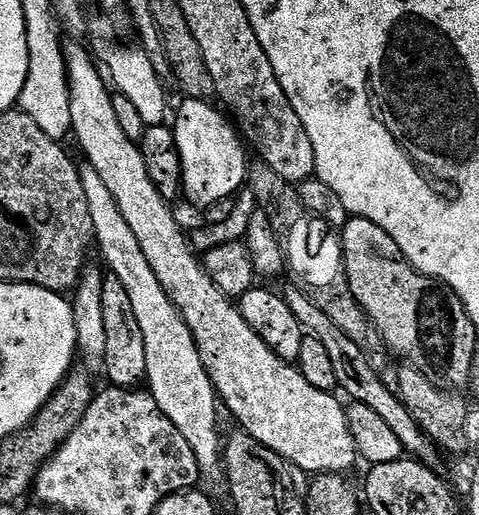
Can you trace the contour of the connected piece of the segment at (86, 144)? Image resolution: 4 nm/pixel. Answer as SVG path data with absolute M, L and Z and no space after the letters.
M72 41L67 44L66 58L68 60L68 88L70 89L70 121L72 122L72 135L84 153L87 166L102 177L106 189L114 196L122 218L130 224L134 238L142 248L146 261L150 261L150 269L154 269L154 277L162 281L162 289L170 297L170 301L182 313L190 333L194 337L196 347L204 362L206 373L212 378L212 385L221 404L228 406L228 411L237 419L239 426L250 437L254 437L266 449L278 453L284 458L285 463L295 470L305 473L348 473L351 467L358 463L354 437L350 433L348 413L345 404L339 403L331 391L314 389L306 377L302 377L300 368L282 361L280 357L268 348L266 341L246 325L239 306L228 298L218 285L206 273L201 256L194 250L189 236L184 235L176 215L172 212L173 204L162 197L160 190L154 185L150 177L148 159L144 156L140 143L130 141L126 137L122 125L118 125L118 116L114 113L112 104L113 92L106 82L105 76L100 76L98 68L92 64L88 51L79 42Z

